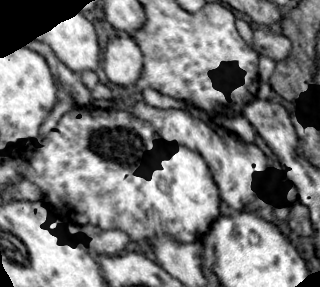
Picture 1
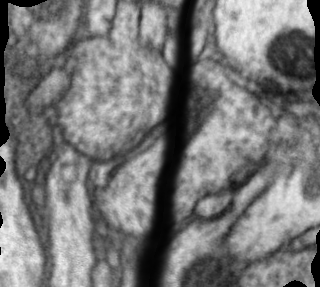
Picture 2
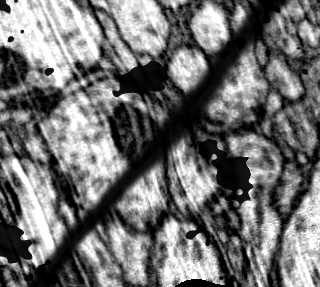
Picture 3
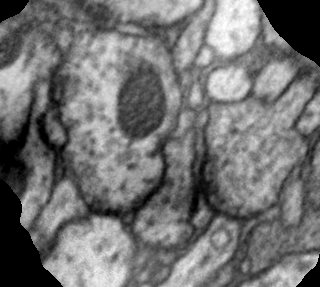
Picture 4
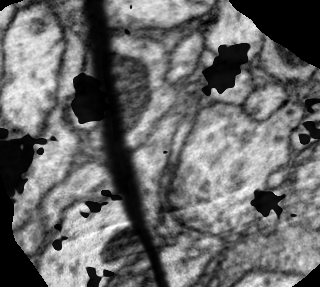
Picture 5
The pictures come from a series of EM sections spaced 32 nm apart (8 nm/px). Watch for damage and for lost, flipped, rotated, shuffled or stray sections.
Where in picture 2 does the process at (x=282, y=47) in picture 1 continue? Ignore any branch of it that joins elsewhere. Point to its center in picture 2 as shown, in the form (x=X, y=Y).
(x=47, y=93)

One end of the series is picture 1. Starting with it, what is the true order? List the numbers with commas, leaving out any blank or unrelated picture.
1, 3, 4, 2, 5

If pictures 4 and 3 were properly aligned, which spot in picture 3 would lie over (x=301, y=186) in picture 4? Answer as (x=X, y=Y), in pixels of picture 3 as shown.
(x=274, y=52)

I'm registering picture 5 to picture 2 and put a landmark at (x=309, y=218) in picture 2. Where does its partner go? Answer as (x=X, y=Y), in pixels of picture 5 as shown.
(x=14, y=47)

